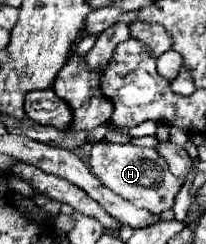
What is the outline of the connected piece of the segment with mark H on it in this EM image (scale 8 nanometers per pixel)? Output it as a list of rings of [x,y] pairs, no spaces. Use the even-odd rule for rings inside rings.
[[[95,143],[91,149],[91,171],[99,177],[99,181],[109,187],[113,193],[119,197],[131,201],[135,207],[161,213],[165,209],[173,207],[175,195],[179,193],[183,179],[175,177],[169,171],[167,161],[157,153],[157,149],[147,149],[147,147],[135,147],[131,143]]]

